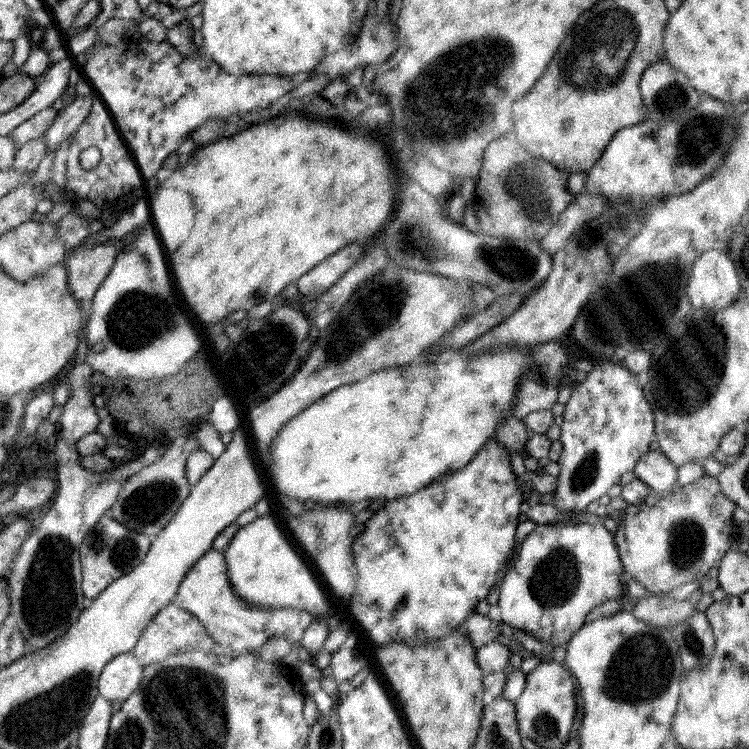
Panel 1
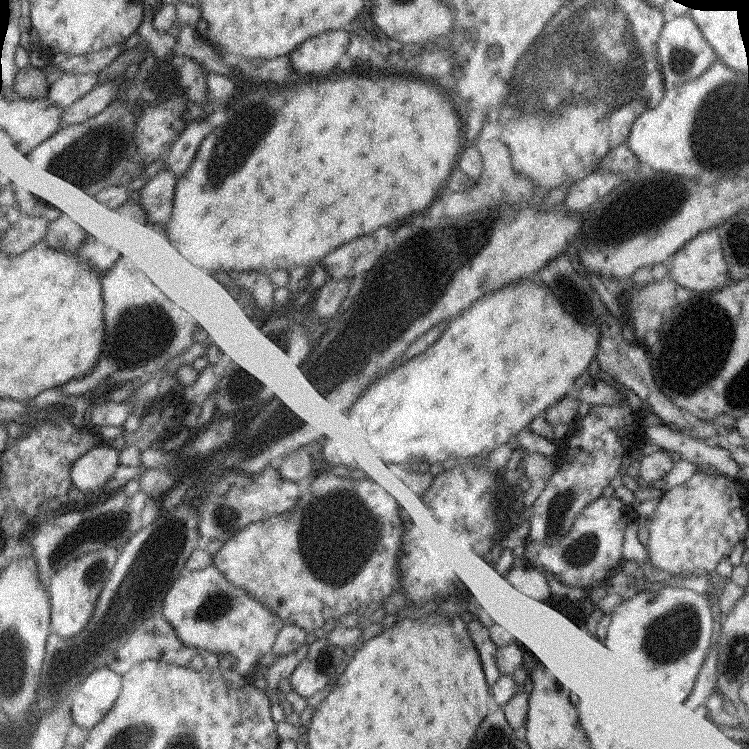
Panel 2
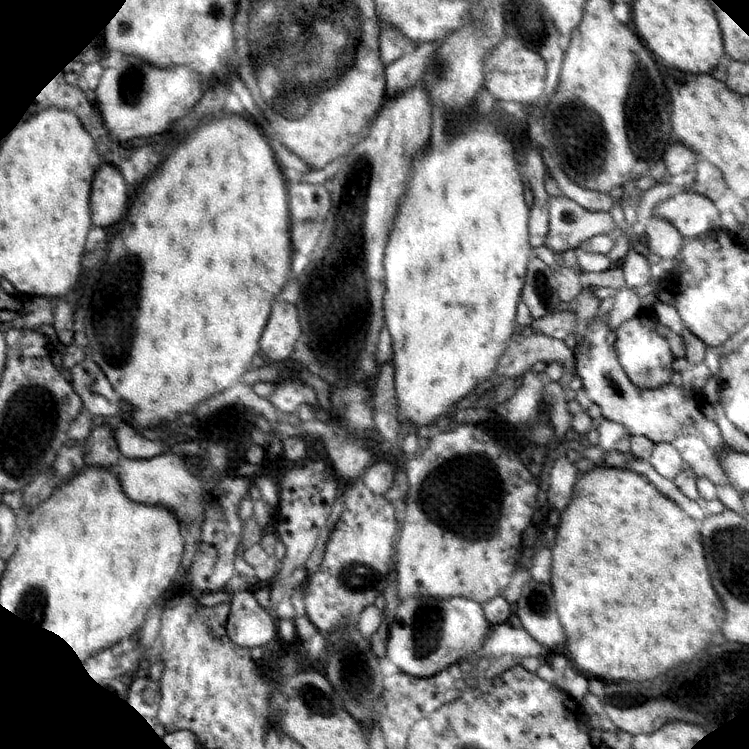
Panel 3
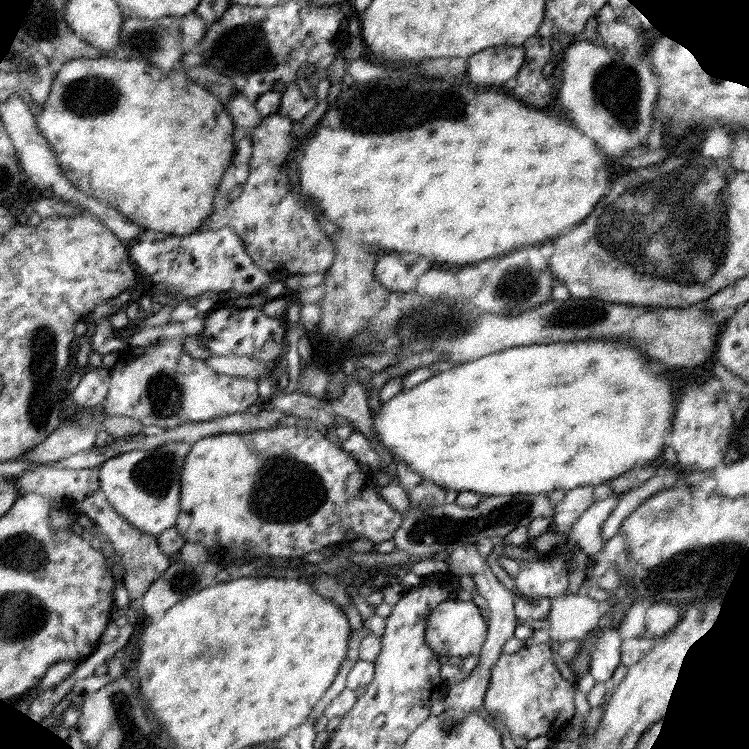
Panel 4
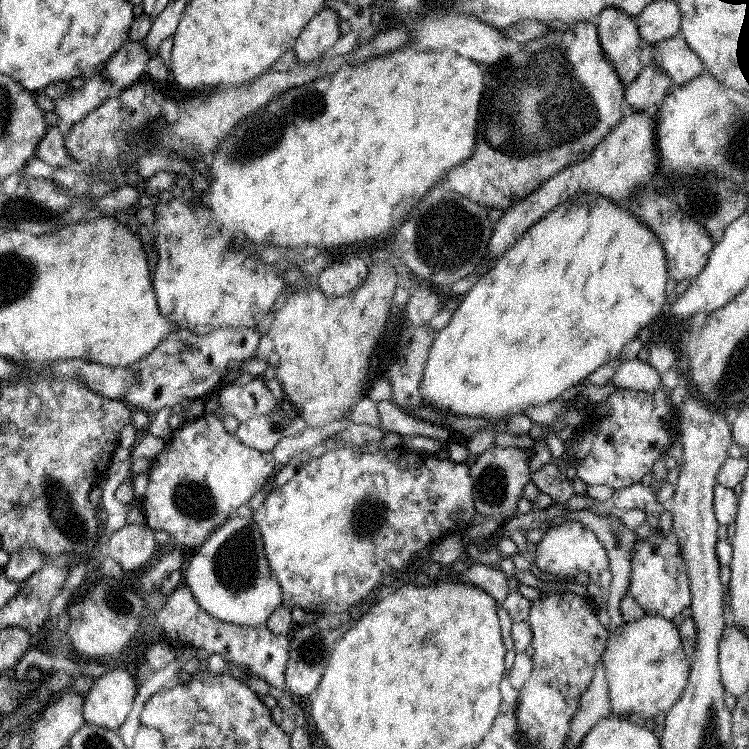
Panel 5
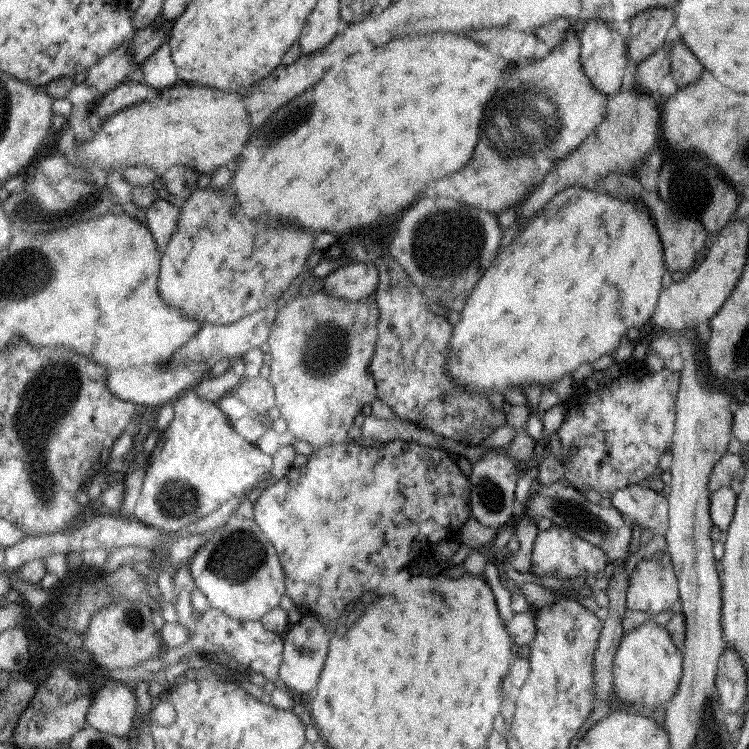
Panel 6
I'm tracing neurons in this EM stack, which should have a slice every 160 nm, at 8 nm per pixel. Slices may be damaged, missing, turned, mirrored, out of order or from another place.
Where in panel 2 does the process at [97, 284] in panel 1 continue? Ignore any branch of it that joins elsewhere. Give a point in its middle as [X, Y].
[103, 248]

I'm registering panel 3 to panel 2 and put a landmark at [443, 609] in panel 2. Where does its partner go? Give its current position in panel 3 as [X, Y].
[588, 480]

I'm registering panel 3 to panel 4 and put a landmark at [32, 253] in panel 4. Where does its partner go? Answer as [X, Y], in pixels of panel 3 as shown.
[178, 680]

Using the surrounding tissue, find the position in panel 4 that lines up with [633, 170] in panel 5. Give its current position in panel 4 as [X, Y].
[702, 335]

